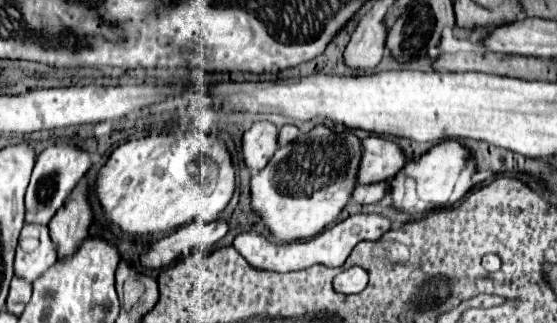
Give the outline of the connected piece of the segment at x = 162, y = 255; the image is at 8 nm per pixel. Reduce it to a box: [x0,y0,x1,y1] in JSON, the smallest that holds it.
[140,219,228,269]

